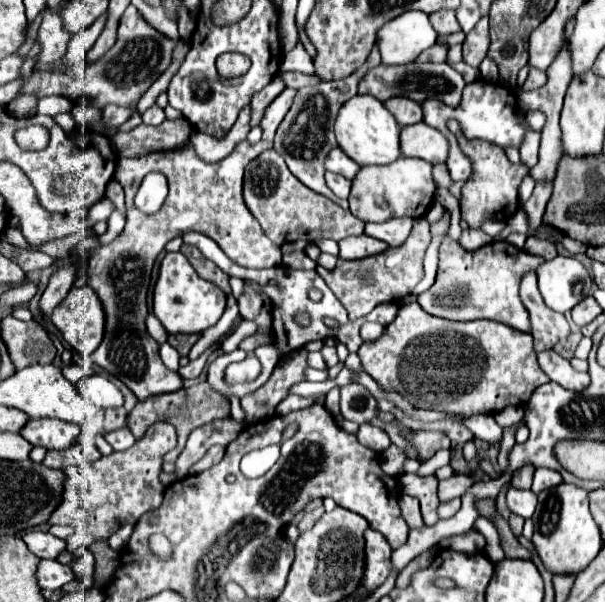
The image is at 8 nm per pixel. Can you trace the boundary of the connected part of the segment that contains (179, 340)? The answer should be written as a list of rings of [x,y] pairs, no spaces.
[[[179,333],[179,335],[169,335],[169,343],[179,351],[179,355],[187,355],[189,349],[195,345],[195,341],[201,337],[201,333]]]

